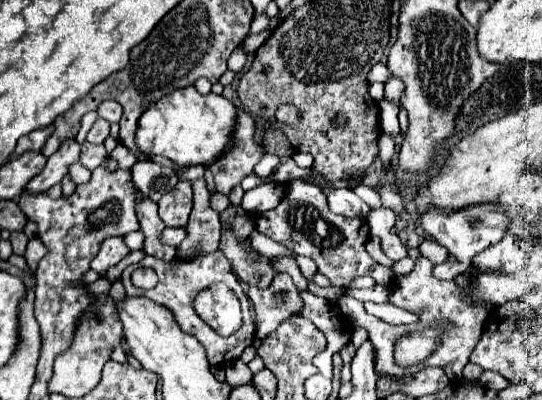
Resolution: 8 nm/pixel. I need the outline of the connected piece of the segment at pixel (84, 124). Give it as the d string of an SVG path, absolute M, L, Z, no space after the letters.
M90 111L82 117L81 127L78 134L76 135L76 140L79 143L79 145L82 145L83 142L86 140L86 135L97 118L98 114L96 111Z

